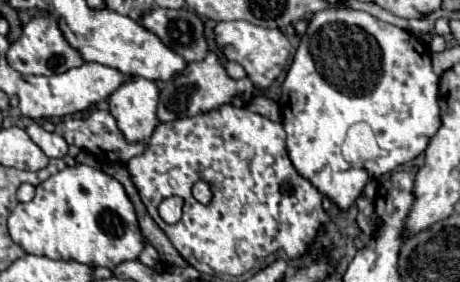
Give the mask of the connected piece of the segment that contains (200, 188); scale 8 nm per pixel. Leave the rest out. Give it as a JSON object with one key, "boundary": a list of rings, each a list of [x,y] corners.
{"boundary":[[[199,180],[199,182],[193,186],[193,198],[195,198],[197,202],[201,202],[201,204],[209,204],[211,198],[213,198],[209,184],[203,182],[203,180]]]}

